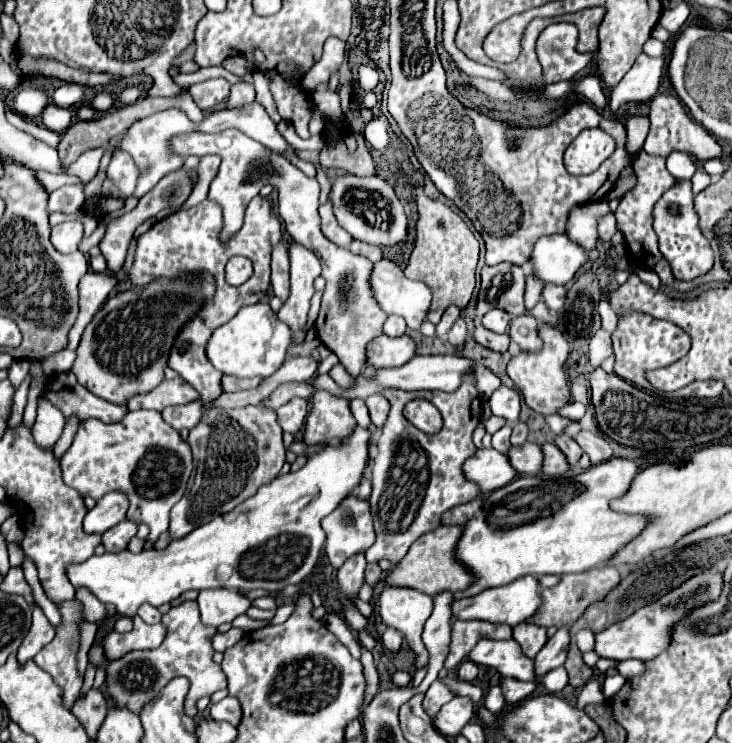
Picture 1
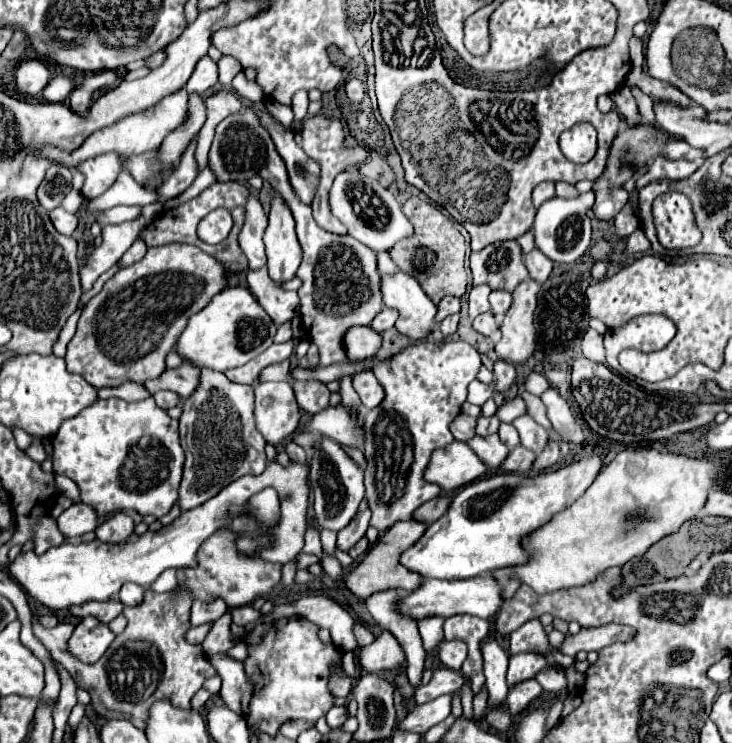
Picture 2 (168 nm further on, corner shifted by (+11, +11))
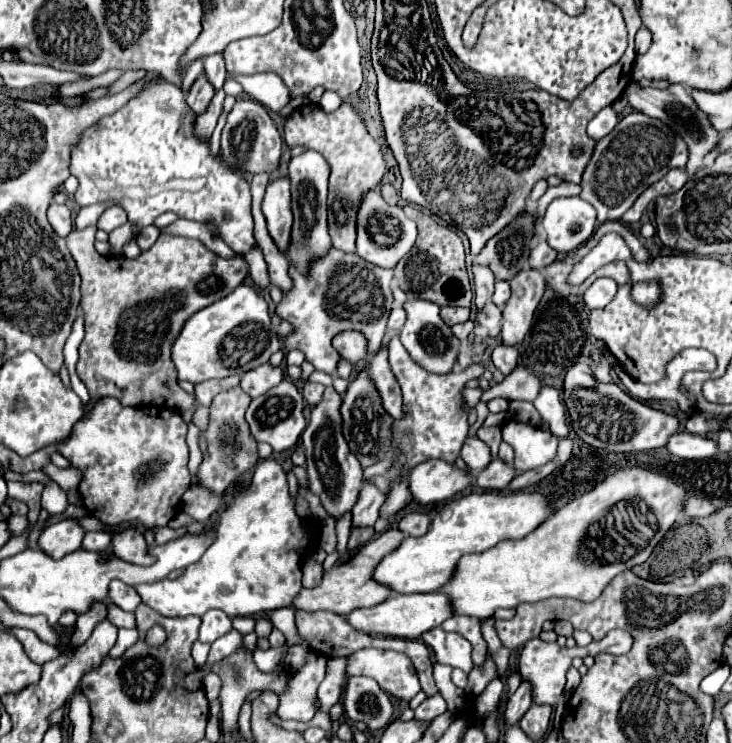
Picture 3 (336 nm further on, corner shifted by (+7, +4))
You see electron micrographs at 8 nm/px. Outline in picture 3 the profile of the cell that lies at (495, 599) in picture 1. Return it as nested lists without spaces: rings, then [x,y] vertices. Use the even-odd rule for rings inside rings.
[[[415,593],[415,595],[393,595],[383,603],[369,609],[355,609],[345,619],[355,631],[365,631],[369,635],[385,635],[385,637],[401,637],[401,639],[419,639],[421,633],[441,625],[449,619],[451,607],[443,593]]]

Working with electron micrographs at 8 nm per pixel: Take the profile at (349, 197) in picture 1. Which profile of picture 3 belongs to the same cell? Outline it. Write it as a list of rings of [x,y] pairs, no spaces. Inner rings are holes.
[[[379,191],[365,195],[357,215],[357,255],[381,269],[393,269],[397,261],[415,245],[417,225],[407,219],[401,207],[391,207]]]

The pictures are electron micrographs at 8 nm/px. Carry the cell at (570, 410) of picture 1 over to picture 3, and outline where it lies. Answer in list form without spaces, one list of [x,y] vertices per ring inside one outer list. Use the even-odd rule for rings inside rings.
[[[517,365],[509,377],[493,385],[491,389],[483,391],[481,401],[487,402],[495,397],[503,397],[507,401],[533,401],[539,389],[541,389],[541,381],[531,371]]]

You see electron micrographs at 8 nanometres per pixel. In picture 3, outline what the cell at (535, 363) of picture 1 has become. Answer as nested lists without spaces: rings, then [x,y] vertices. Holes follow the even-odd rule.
[[[525,269],[519,271],[511,281],[511,297],[503,307],[503,343],[517,345],[523,341],[531,327],[533,313],[545,291],[543,271]]]

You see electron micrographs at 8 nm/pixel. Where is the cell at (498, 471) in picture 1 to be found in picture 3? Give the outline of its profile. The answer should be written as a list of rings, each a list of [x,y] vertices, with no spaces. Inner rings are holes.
[[[425,461],[407,473],[411,497],[421,503],[435,503],[463,491],[473,477],[445,461]]]

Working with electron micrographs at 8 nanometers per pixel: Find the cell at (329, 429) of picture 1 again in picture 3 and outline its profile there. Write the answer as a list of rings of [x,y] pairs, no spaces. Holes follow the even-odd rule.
[[[305,381],[303,383],[303,389],[301,389],[301,393],[303,393],[303,397],[305,397],[305,401],[313,407],[315,403],[319,403],[319,399],[321,399],[321,395],[323,395],[323,385],[321,383],[311,383],[311,381]]]

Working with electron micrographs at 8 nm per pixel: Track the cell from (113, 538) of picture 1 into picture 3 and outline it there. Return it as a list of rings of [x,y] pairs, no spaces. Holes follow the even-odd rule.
[[[125,529],[113,535],[111,539],[111,547],[113,553],[129,563],[137,563],[137,565],[153,565],[155,559],[149,555],[149,545],[143,539],[141,531],[135,529]]]

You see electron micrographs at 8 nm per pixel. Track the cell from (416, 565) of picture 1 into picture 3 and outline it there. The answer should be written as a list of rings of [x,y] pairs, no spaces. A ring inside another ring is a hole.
[[[391,527],[387,529],[385,533],[381,533],[377,539],[371,539],[369,543],[365,543],[361,549],[357,549],[357,553],[345,561],[345,563],[339,563],[327,571],[323,571],[323,577],[321,577],[321,583],[317,587],[311,587],[311,589],[303,589],[293,607],[299,609],[299,611],[333,611],[337,615],[349,615],[353,609],[359,609],[359,607],[373,607],[377,603],[381,603],[391,591],[383,585],[379,585],[377,581],[373,581],[373,569],[377,567],[377,563],[387,555],[391,553],[393,549],[397,549],[397,545],[405,539],[405,535]]]

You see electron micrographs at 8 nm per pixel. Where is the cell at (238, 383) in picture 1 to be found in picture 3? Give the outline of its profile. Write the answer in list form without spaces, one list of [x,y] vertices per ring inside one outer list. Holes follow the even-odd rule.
[[[269,363],[253,369],[253,371],[247,371],[241,379],[241,389],[251,397],[259,397],[263,395],[265,391],[273,389],[273,385],[279,385],[283,381],[283,369],[281,367],[271,367]]]

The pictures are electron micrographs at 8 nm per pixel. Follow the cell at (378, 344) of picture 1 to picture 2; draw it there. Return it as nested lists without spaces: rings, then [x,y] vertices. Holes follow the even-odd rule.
[[[355,326],[347,330],[343,342],[345,342],[345,352],[349,360],[367,360],[377,354],[377,350],[383,344],[383,338],[371,326],[365,326],[365,328]]]

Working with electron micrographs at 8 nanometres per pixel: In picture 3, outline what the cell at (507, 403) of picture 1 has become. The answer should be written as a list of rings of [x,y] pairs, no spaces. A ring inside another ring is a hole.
[[[503,343],[497,345],[493,349],[493,363],[503,375],[509,375],[513,371],[513,367],[517,365],[517,349],[503,345]]]

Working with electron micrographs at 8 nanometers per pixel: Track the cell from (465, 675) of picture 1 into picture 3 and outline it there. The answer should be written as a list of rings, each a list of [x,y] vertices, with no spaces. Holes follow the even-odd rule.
[[[433,627],[433,631],[425,631],[425,635],[421,635],[421,641],[433,649],[435,659],[439,663],[451,665],[451,667],[459,667],[465,673],[469,673],[473,667],[471,661],[471,647],[467,643],[467,639],[463,639],[457,633],[447,633],[441,627]]]

